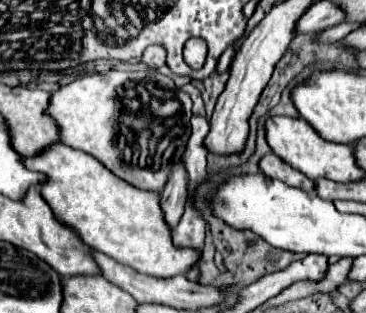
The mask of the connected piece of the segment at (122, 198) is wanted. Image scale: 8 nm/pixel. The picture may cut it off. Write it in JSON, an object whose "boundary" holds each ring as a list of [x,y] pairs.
{"boundary":[[[54,145],[42,151],[36,159],[24,159],[24,165],[32,171],[40,171],[48,175],[48,181],[42,185],[42,197],[56,213],[58,221],[70,225],[92,249],[102,251],[116,259],[122,265],[134,267],[138,273],[152,275],[152,277],[174,277],[174,275],[186,275],[190,267],[194,267],[200,261],[200,251],[194,251],[190,247],[174,247],[172,243],[172,231],[166,223],[162,209],[160,209],[160,195],[142,191],[138,187],[128,185],[120,177],[116,177],[112,171],[108,171],[98,159],[92,155],[86,155],[82,151],[70,149],[66,145]]]}

